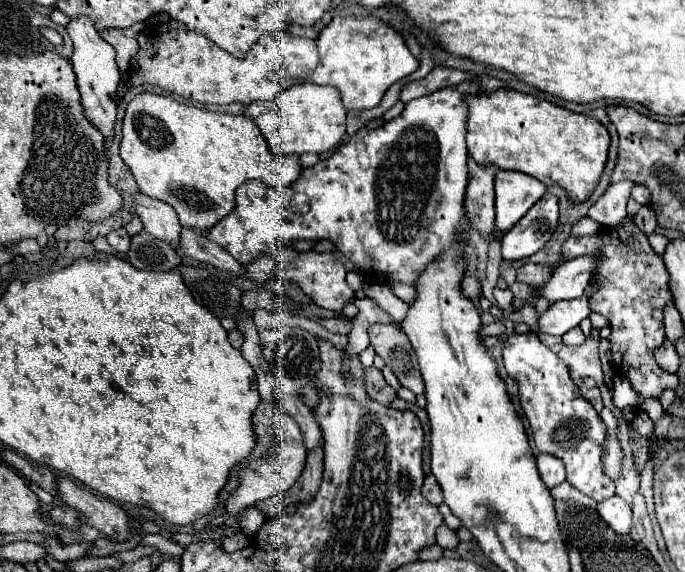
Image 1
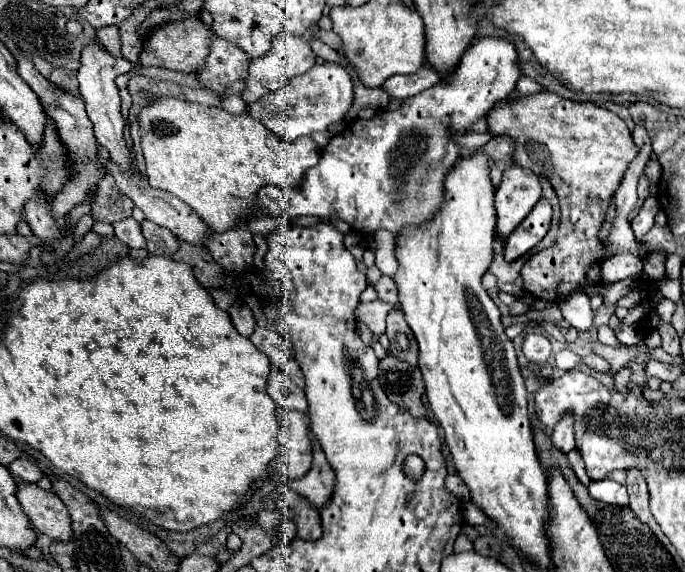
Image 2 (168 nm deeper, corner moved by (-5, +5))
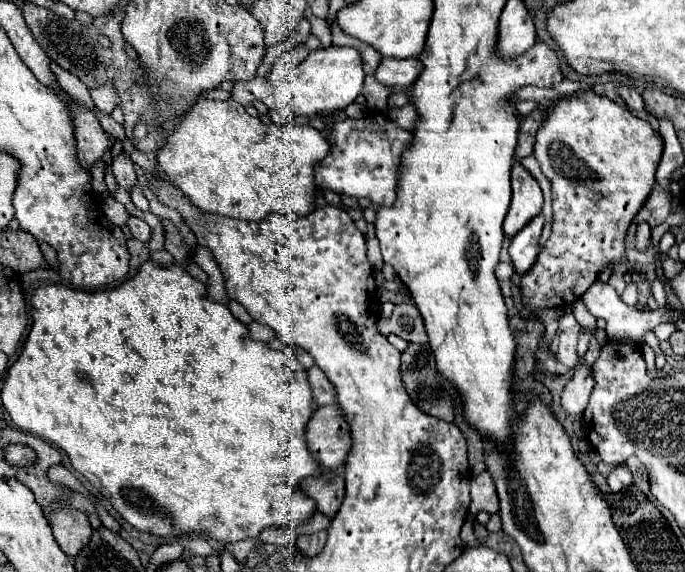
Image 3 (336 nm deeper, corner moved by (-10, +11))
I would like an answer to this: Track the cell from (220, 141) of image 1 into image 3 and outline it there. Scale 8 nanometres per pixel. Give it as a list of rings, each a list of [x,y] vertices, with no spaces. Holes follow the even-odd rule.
[[[228,98],[194,104],[166,136],[156,160],[196,208],[258,222],[272,212],[306,216],[316,210],[314,166],[328,150],[328,140],[310,124],[264,124]]]

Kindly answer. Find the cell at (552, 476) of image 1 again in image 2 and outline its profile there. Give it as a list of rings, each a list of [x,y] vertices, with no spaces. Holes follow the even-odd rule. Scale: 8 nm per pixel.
[[[565,416],[553,430],[551,434],[551,442],[553,446],[563,452],[563,454],[569,454],[569,450],[575,448],[575,438],[573,438],[573,418],[571,416]]]

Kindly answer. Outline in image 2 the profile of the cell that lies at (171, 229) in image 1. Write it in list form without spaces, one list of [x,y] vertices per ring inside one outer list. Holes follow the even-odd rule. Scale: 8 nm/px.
[[[89,42],[85,46],[85,50],[81,52],[81,66],[77,70],[77,80],[79,80],[79,94],[83,96],[85,100],[85,108],[87,108],[87,116],[89,120],[93,122],[93,128],[95,128],[95,138],[97,138],[97,144],[105,146],[109,150],[109,158],[125,172],[129,174],[137,174],[139,172],[135,170],[133,166],[133,160],[131,160],[131,152],[129,152],[129,146],[125,144],[125,138],[123,138],[123,130],[125,130],[125,118],[121,116],[121,98],[119,98],[119,88],[115,84],[115,78],[119,74],[125,74],[133,68],[131,62],[127,62],[125,58],[115,58],[107,48],[103,48],[101,44],[97,42]]]

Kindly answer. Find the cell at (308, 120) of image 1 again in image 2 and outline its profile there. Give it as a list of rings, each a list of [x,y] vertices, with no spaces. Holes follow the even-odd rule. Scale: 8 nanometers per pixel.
[[[315,64],[307,74],[291,78],[285,86],[247,106],[247,114],[283,140],[297,140],[315,132],[327,132],[331,124],[341,122],[353,102],[353,84],[347,70],[339,64]]]

